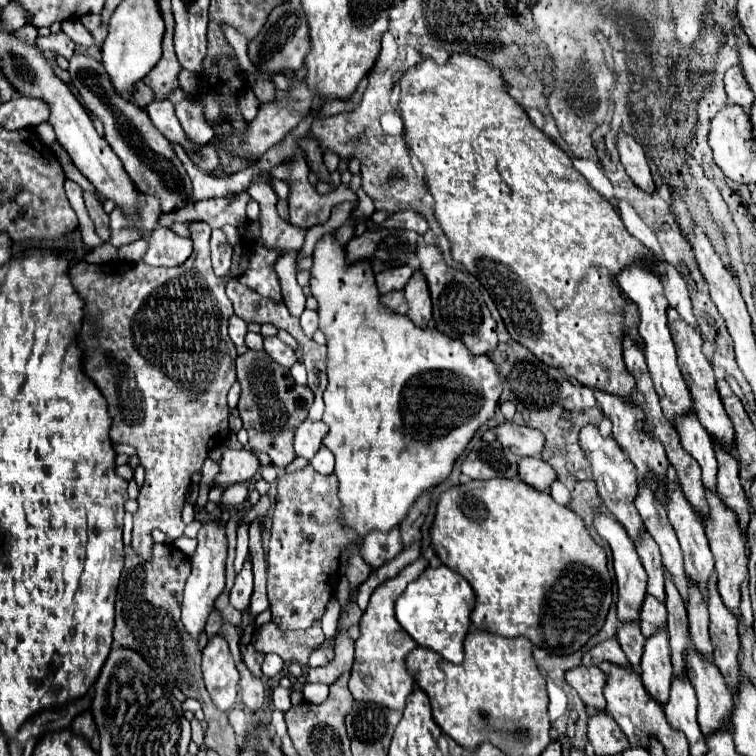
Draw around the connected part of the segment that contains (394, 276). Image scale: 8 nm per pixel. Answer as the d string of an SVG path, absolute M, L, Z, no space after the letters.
M399 266L399 268L389 268L381 274L375 276L375 282L377 282L377 288L379 288L379 294L389 294L389 292L395 292L395 290L403 290L403 286L407 284L407 280L411 278L413 274L413 268L411 266Z

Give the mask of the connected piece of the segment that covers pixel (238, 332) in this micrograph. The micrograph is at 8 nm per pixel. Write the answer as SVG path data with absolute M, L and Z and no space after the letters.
M231 316L229 318L229 336L231 336L233 344L237 346L237 350L243 350L245 334L247 334L247 324L239 316Z

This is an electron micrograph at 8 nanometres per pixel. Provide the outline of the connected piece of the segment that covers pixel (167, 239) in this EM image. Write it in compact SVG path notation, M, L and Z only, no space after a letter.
M157 228L149 236L149 248L143 256L143 262L149 266L181 266L193 252L193 242L189 238L181 238L169 228Z

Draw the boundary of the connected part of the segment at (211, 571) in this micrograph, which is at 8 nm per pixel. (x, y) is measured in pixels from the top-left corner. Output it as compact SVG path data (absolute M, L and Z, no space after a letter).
M209 522L205 526L201 526L199 534L197 534L197 550L191 556L191 574L187 578L185 584L185 596L183 596L183 604L181 604L181 622L187 630L187 634L191 634L195 640L199 640L199 636L205 630L205 622L209 618L209 614L213 612L213 602L215 598L223 592L225 588L225 560L227 560L227 540L225 540L225 530L217 526L217 522Z

